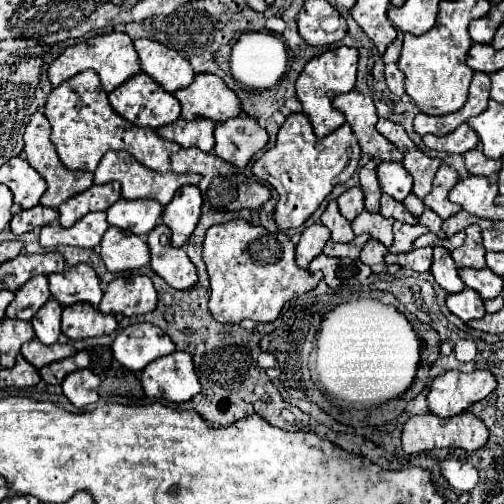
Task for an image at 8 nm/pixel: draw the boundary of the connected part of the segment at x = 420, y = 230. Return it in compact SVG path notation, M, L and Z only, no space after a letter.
M395 221L393 223L393 245L389 247L391 253L407 253L407 251L413 251L413 241L421 235L429 233L429 229L425 229L423 225L407 225L407 223L401 223L401 221Z

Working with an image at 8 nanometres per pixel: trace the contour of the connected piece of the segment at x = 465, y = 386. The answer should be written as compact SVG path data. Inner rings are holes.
M475 369L471 373L447 371L431 383L431 391L427 395L429 411L437 417L453 417L493 393L495 385L493 373L485 369Z

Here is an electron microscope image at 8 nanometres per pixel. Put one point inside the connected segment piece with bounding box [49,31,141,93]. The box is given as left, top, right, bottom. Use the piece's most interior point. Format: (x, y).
(113, 56)

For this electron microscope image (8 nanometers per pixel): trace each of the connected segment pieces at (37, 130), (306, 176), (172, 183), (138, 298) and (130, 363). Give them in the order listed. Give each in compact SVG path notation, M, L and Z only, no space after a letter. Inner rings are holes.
M33 113L29 123L27 123L27 129L25 129L25 135L23 135L23 141L25 141L25 157L27 161L41 173L41 177L47 181L47 191L43 193L41 197L41 205L47 205L47 207L57 207L61 205L63 201L71 199L73 195L89 189L93 185L93 173L87 173L87 171L69 171L57 157L55 153L55 145L51 141L51 125L49 121L43 117L43 113Z
M291 113L277 133L277 143L253 163L253 173L277 189L279 201L275 207L275 223L279 229L291 229L301 227L333 187L345 183L355 173L359 159L361 147L347 123L327 137L315 137L307 115Z
M109 151L103 155L99 167L95 169L95 183L101 185L101 183L109 183L109 181L121 183L125 199L155 199L161 205L167 205L173 199L177 189L181 189L183 185L197 185L201 181L201 177L197 177L197 173L185 173L185 175L179 175L173 171L157 173L157 171L151 171L151 169L143 167L141 163L137 163L135 157L131 157L131 153L127 153L127 151Z
M135 275L131 279L115 279L107 285L103 301L99 303L101 313L111 315L143 315L157 307L157 291L147 275Z
M133 323L119 331L111 345L113 357L129 371L141 371L151 361L175 351L175 345L163 329L151 323Z

